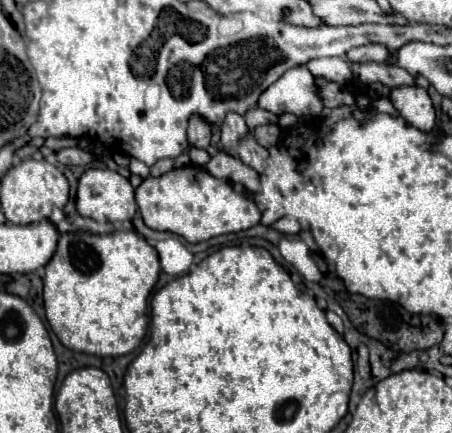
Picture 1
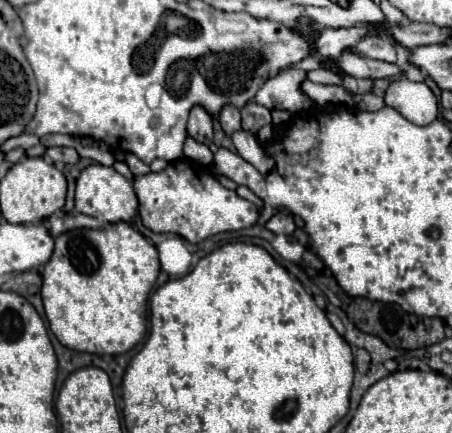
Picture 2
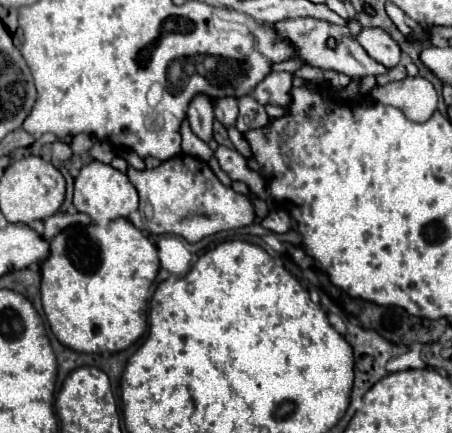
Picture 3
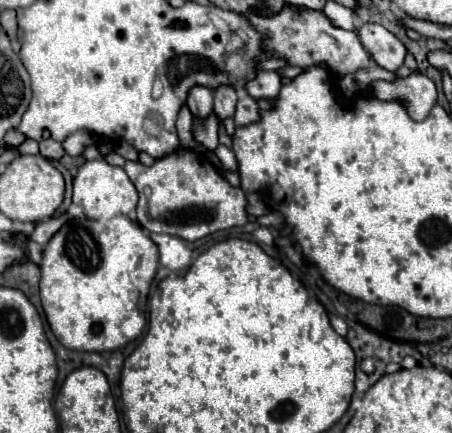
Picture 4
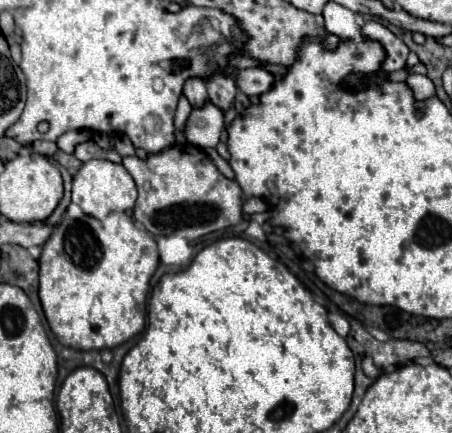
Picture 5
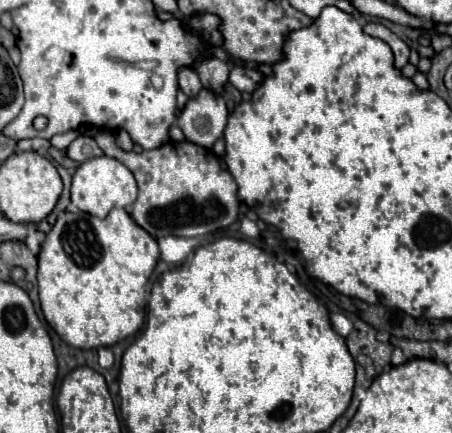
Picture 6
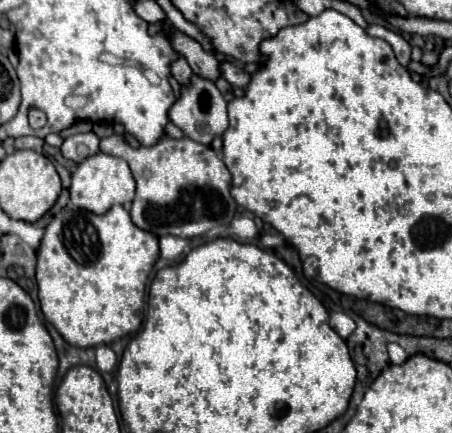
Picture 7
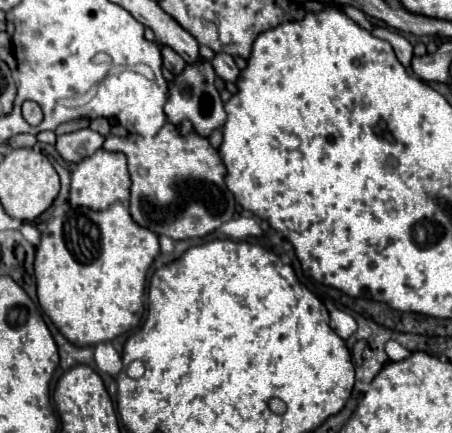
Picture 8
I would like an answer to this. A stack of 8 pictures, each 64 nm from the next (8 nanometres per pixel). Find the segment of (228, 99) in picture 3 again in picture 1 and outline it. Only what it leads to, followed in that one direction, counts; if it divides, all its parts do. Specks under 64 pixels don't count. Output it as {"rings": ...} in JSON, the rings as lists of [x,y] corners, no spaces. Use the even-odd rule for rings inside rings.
{"rings":[[[228,112],[228,116],[222,122],[222,144],[226,148],[230,148],[230,146],[236,148],[238,140],[242,136],[246,136],[246,134],[248,134],[248,128],[246,128],[244,118],[240,114],[236,114],[236,112]]]}

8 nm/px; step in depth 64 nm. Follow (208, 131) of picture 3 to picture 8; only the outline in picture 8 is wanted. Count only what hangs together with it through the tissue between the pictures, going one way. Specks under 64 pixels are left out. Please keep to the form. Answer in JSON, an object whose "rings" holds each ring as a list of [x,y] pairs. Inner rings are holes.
{"rings":[[[162,46],[162,60],[164,60],[164,66],[172,72],[172,74],[178,74],[178,72],[182,72],[182,68],[184,68],[184,60],[182,60],[182,56],[180,54],[176,54],[172,48],[168,48],[168,46]]]}

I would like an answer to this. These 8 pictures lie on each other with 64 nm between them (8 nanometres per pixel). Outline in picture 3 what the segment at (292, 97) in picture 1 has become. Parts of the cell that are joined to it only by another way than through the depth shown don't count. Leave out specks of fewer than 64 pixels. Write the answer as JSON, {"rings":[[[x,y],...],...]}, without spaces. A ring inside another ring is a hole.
{"rings":[[[270,72],[254,90],[252,90],[252,96],[260,102],[260,104],[276,104],[276,106],[288,106],[288,102],[290,102],[290,96],[288,96],[288,92],[290,92],[290,88],[292,88],[292,74],[290,72]]]}

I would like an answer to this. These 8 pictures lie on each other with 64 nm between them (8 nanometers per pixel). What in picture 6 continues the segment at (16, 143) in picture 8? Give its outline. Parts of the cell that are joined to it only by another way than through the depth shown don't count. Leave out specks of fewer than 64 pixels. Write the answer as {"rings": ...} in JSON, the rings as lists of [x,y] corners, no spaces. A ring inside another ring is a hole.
{"rings":[[[32,138],[32,140],[20,140],[18,150],[34,150],[38,154],[46,154],[50,148],[50,142],[44,138]]]}

